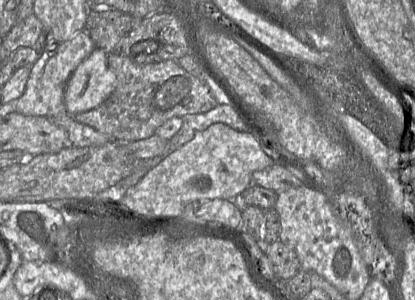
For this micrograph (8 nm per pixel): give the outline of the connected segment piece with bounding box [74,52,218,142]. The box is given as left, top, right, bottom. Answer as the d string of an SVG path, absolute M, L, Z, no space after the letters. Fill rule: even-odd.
M108 53L108 65L117 76L112 94L98 107L74 115L75 119L118 142L145 139L168 119L204 113L218 105L208 84L185 69L176 60L138 64L125 55Z

